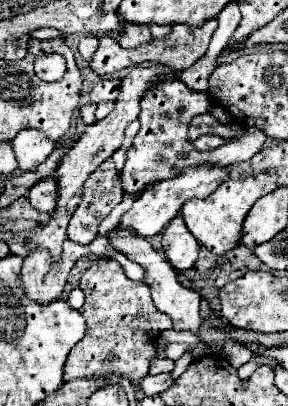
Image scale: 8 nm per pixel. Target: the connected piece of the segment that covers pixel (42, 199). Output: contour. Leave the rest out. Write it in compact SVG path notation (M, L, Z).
M46 177L44 181L38 181L30 189L30 197L28 199L30 199L34 209L52 213L54 207L56 207L56 179L54 177Z

